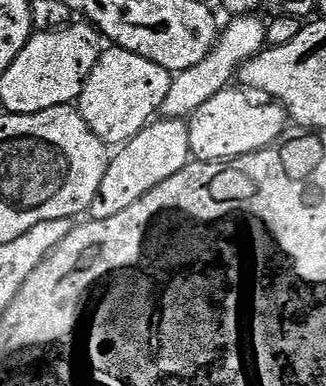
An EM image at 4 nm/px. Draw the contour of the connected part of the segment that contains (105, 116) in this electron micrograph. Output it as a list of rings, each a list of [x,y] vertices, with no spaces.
[[[107,48],[102,54],[103,51],[86,75],[87,87],[83,90],[83,99],[77,102],[77,109],[102,142],[122,144],[151,125],[162,111],[173,74],[161,64],[128,50]]]

